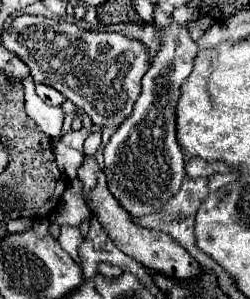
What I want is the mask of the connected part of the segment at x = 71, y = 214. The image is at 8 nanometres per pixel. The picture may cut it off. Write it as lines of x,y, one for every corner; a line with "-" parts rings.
79,179
69,181
69,185
67,185
63,197
61,197
61,203
59,203
59,207
53,215
55,223
79,227
83,221
91,219
91,211
85,207
83,199
79,197
81,191
83,191
83,183

